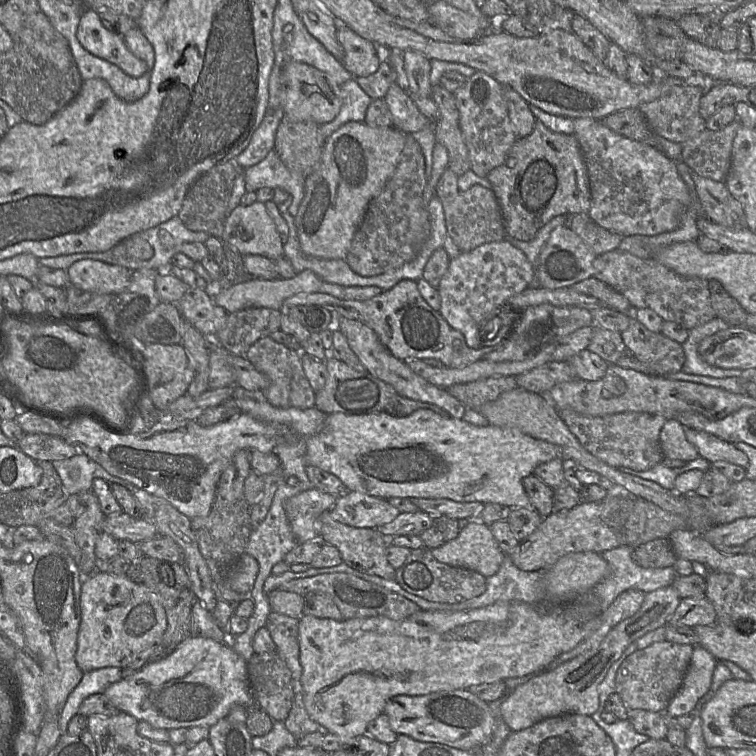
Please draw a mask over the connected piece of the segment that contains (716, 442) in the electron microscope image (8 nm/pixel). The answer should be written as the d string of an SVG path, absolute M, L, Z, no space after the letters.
M685 428L685 435L687 440L697 448L699 455L711 464L726 461L744 468L749 464L748 456L730 442L692 428Z

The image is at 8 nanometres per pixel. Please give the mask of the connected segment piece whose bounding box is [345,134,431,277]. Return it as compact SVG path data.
M406 134L406 141L399 163L384 189L369 203L365 217L352 239L346 262L358 275L377 276L401 267L413 260L421 246L429 238L431 223L427 207L423 204L423 192L427 184L426 163L419 143L411 134Z

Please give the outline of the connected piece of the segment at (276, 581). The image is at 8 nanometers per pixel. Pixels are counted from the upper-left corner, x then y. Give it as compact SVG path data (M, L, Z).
M506 554L504 560L496 574L493 576L487 577L487 588L485 592L480 595L479 597L457 603L457 604L447 604L447 603L437 603L437 602L430 602L418 596L415 596L407 591L405 591L396 581L395 579L384 579L376 575L369 575L366 573L362 573L356 569L349 567L347 564L342 562L341 564L333 567L328 568L313 568L309 567L304 572L292 572L291 570L284 572L281 575L270 575L264 583L263 590L266 594L270 594L273 591L279 590L280 587L291 580L301 579L301 578L309 578L313 576L317 576L320 574L327 574L327 573L336 573L336 572L343 572L347 574L354 575L358 578L366 580L368 582L372 582L380 587L383 587L389 591L397 593L404 598L410 600L411 602L415 603L421 610L424 611L448 611L448 612L457 612L457 611L467 611L476 608L483 608L489 605L492 605L498 601L522 601L528 604L533 605L541 605L544 602L547 602L546 599L546 590L544 587L544 571L523 571L520 570L518 567L514 565L512 562L511 557Z

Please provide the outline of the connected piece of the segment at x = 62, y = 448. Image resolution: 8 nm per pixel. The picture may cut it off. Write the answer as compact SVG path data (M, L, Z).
M24 434L17 447L35 461L65 460L79 453L62 438L46 434Z

